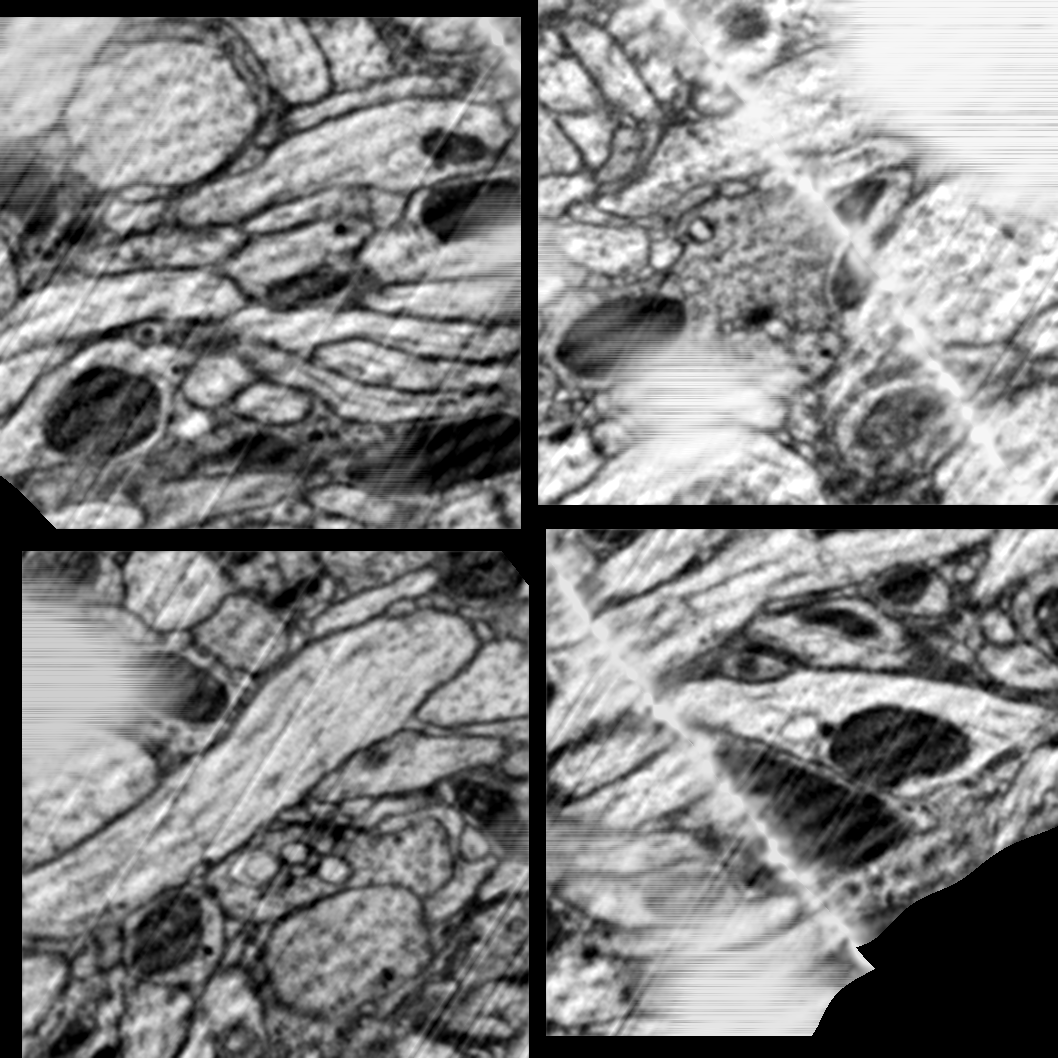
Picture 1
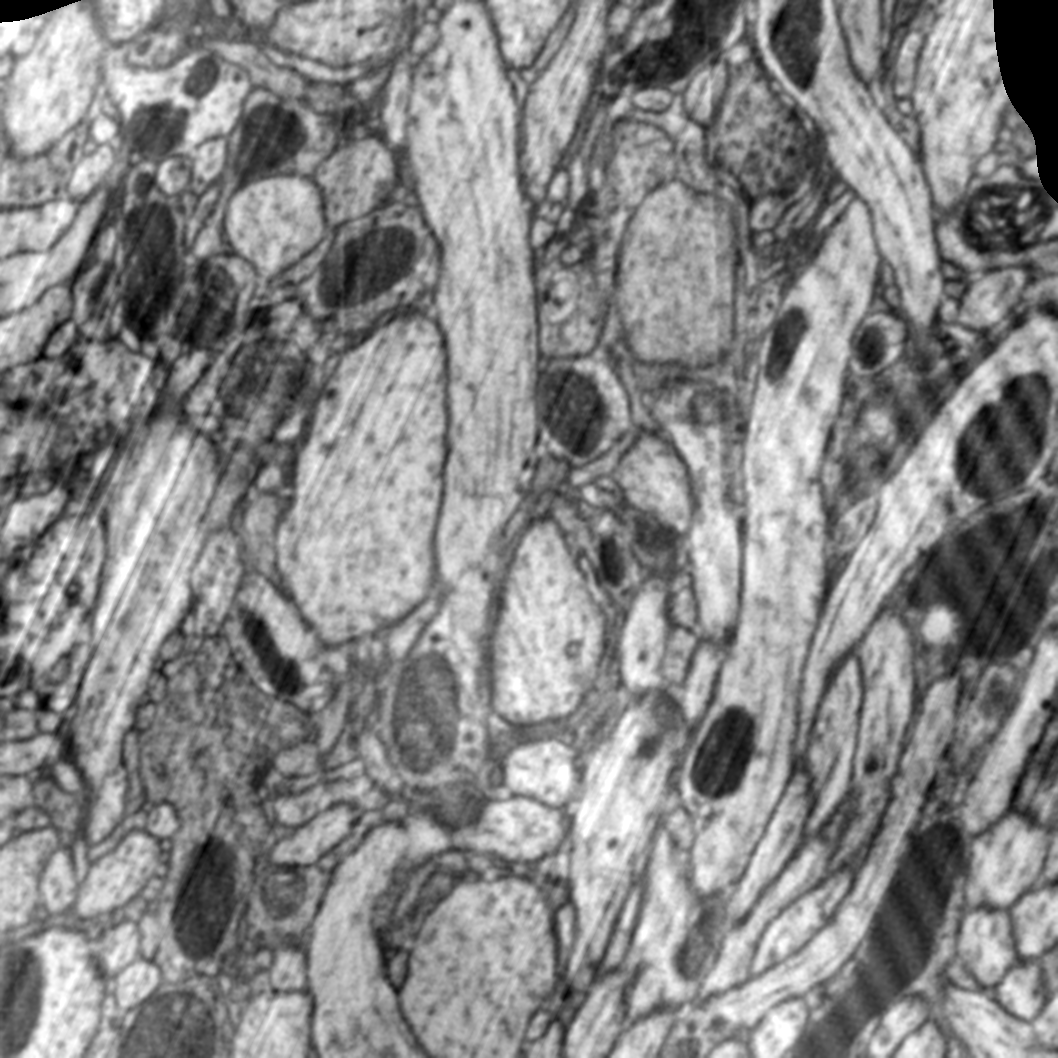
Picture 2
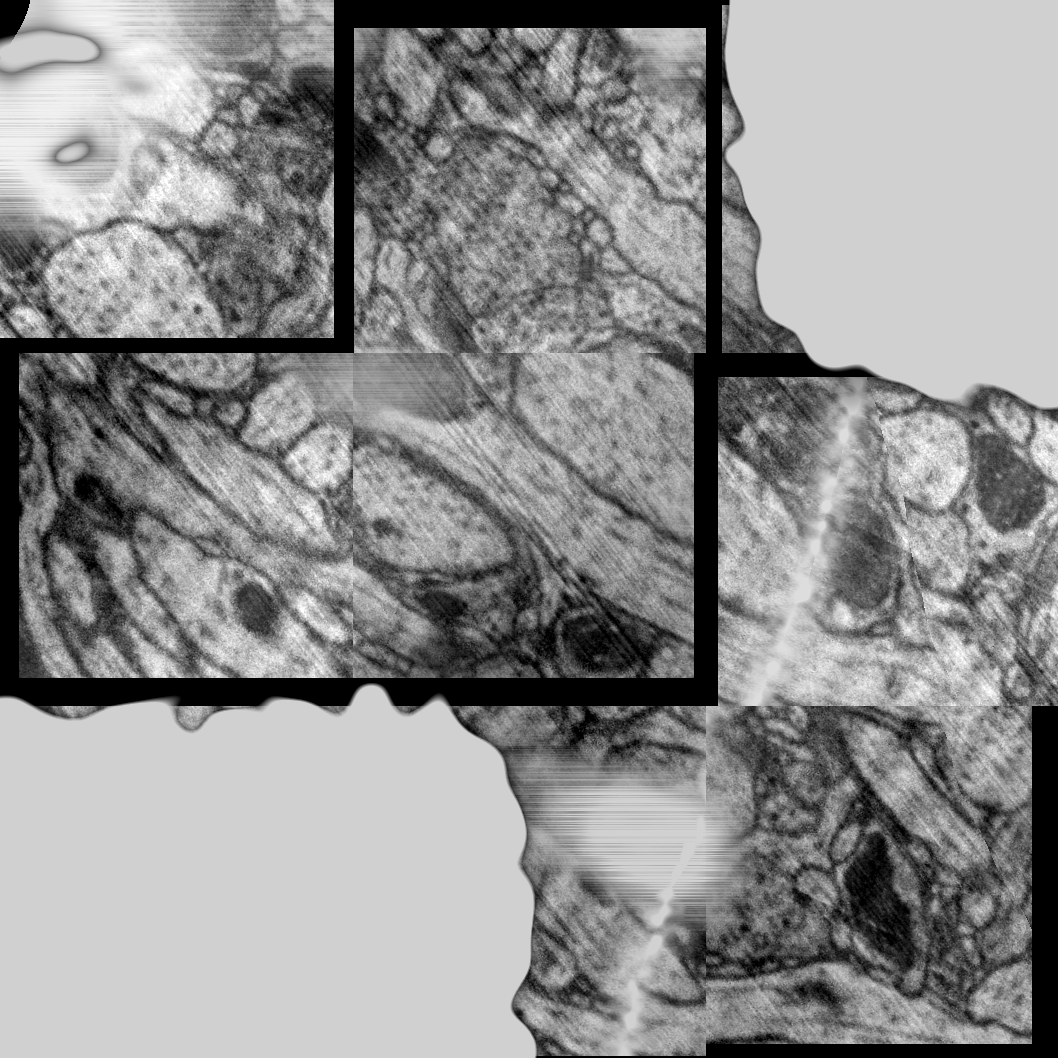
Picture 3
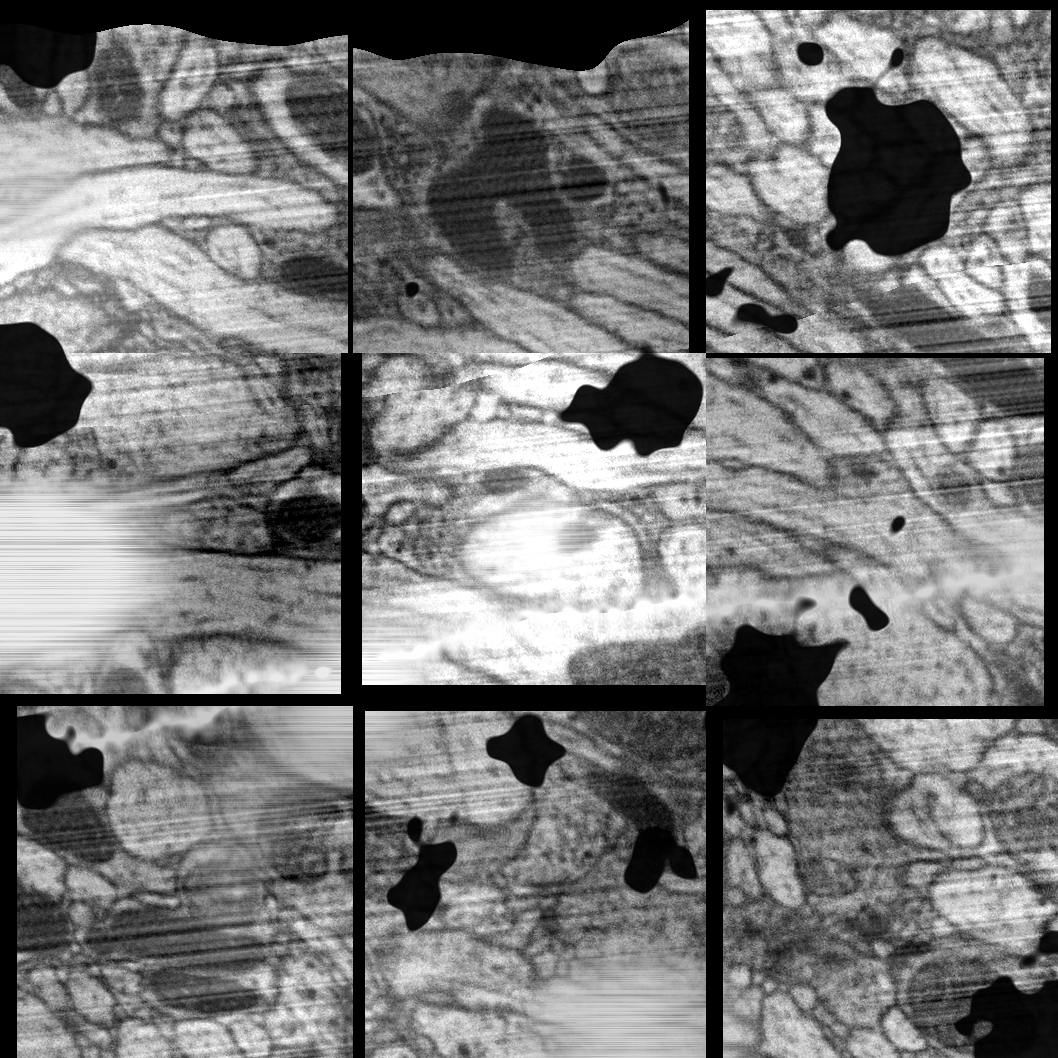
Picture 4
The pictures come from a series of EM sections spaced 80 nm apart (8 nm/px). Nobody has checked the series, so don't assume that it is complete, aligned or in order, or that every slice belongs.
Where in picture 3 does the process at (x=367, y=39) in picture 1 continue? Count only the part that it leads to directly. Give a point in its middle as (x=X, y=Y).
(x=322, y=457)

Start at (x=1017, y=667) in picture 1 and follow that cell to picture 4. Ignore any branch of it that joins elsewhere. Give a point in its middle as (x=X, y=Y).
(x=208, y=137)

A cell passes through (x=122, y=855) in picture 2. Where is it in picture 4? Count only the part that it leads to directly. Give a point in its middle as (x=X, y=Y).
(x=789, y=1035)

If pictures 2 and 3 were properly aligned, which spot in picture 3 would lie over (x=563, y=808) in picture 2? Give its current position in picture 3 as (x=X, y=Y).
(x=289, y=452)

